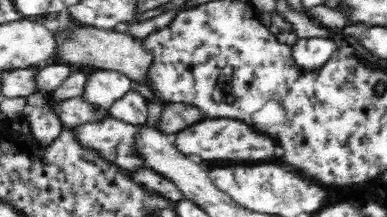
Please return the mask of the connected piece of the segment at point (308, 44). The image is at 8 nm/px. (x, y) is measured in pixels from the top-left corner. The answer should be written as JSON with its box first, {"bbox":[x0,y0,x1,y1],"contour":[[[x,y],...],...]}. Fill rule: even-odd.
{"bbox":[291,37,339,73],"contour":[[[321,37],[298,38],[291,46],[291,56],[297,67],[309,73],[321,69],[339,46],[331,39]]]}

